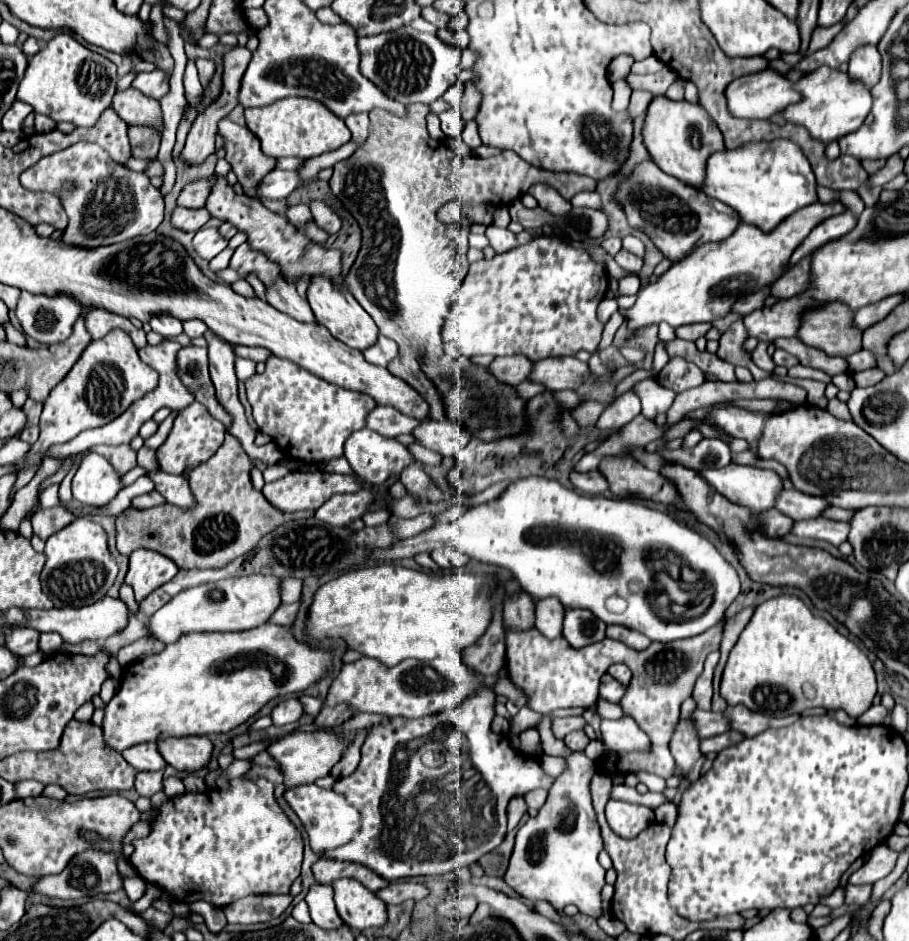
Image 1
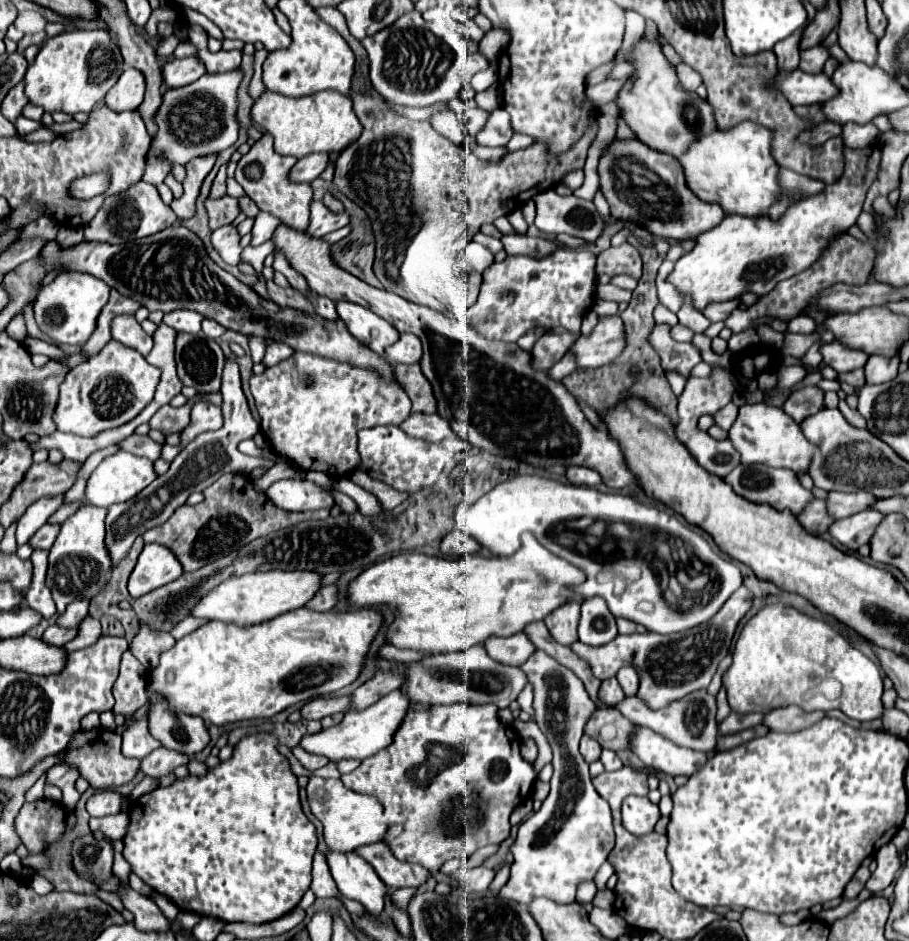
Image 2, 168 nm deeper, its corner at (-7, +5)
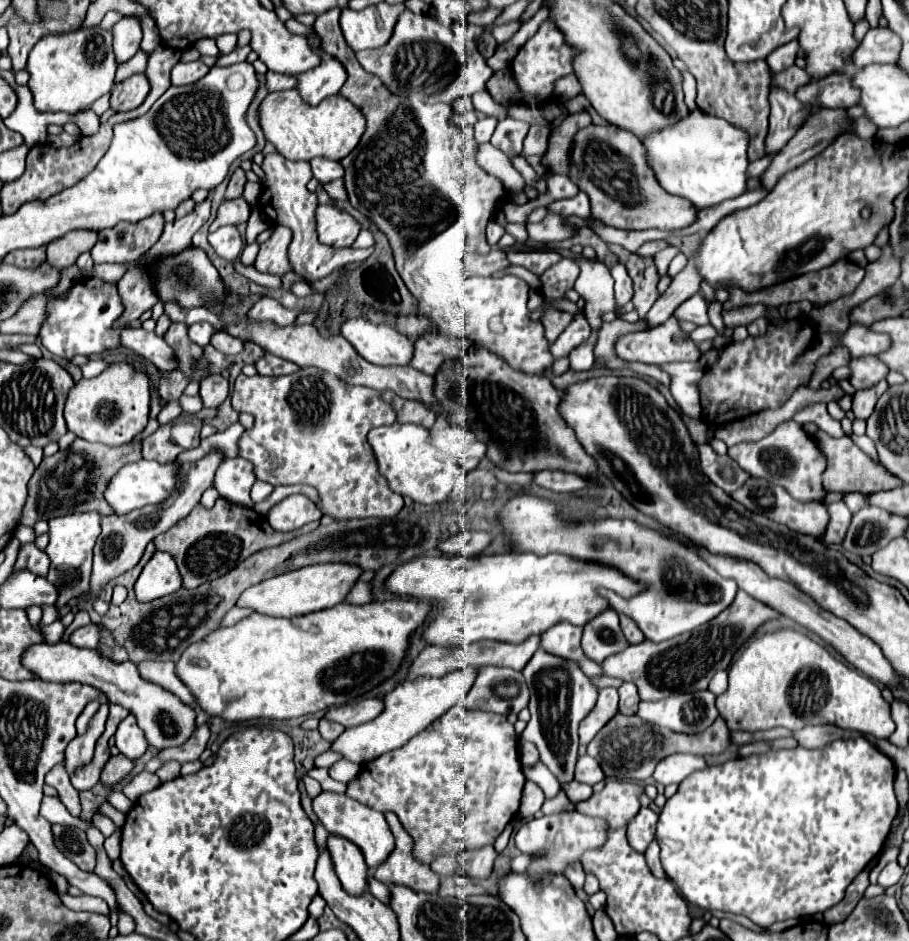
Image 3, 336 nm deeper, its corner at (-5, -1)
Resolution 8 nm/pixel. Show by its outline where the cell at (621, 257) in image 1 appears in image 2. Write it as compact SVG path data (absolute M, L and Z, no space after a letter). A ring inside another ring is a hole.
M623 242L617 248L609 248L597 256L597 274L617 276L627 274L633 278L641 276L641 256L635 246L629 242Z

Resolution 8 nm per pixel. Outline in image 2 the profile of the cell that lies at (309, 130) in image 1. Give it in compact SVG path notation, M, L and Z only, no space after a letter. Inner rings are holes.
M265 90L261 98L255 100L251 108L251 118L275 138L277 154L297 158L303 158L311 152L337 154L351 142L355 142L363 132L363 126L353 112L351 98L335 90L317 92L303 98L291 98Z

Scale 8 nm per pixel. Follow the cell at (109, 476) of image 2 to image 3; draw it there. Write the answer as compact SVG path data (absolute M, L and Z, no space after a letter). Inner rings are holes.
M139 460L135 464L123 466L107 484L103 498L107 504L115 510L115 514L127 514L135 508L143 508L147 504L157 504L159 500L165 500L171 494L171 488L175 488L175 474L179 470L179 464L155 464L151 460Z

